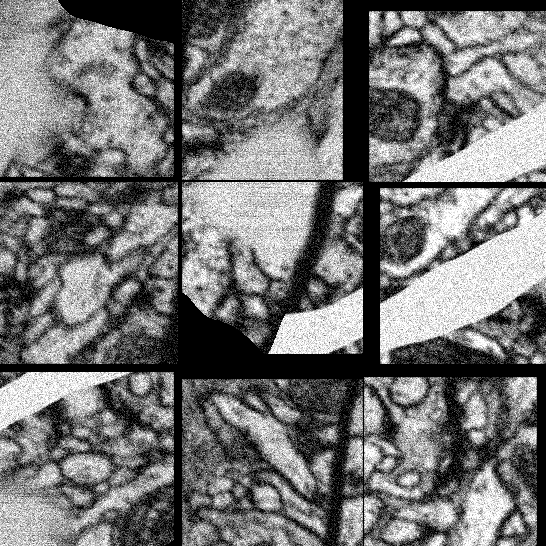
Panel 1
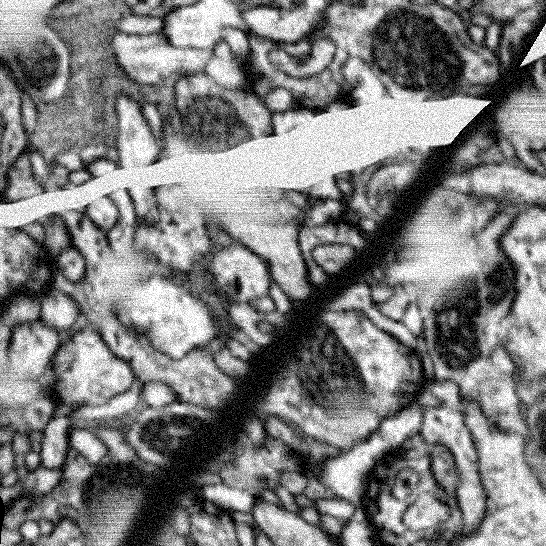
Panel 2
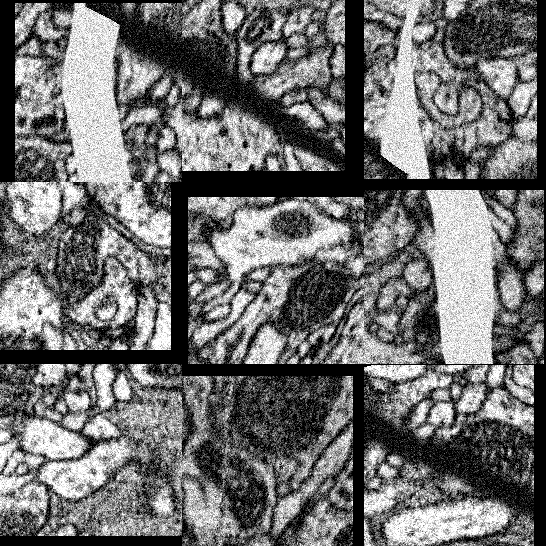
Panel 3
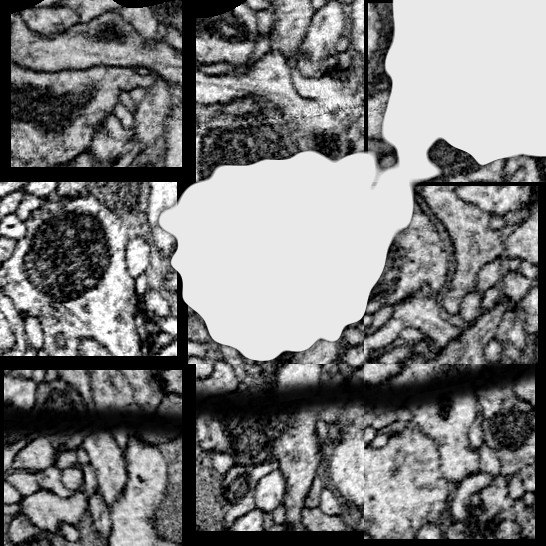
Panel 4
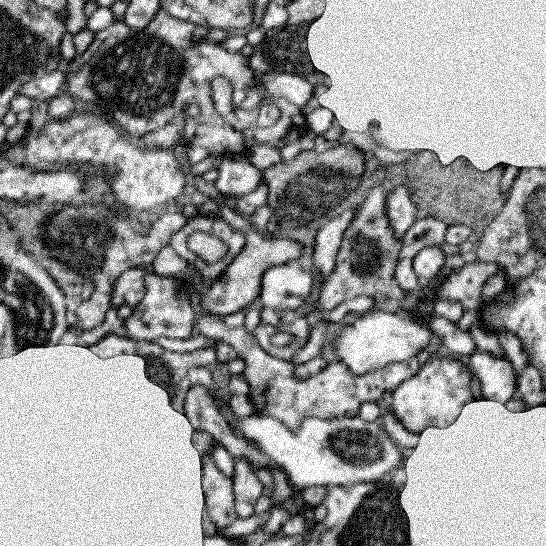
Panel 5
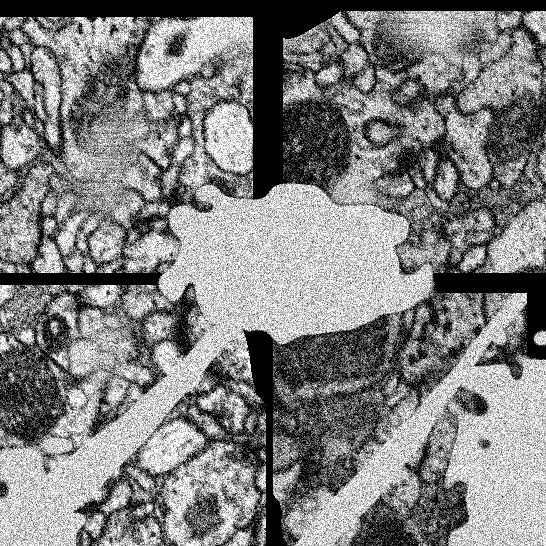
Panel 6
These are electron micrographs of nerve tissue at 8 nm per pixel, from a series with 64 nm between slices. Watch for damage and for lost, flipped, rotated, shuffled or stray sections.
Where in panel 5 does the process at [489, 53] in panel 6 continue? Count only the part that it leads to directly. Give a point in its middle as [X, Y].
[321, 145]

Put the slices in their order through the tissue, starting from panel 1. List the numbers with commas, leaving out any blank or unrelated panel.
1, 2, 5, 3, 4, 6

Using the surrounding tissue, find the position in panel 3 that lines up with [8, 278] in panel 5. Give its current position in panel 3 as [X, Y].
[221, 463]

